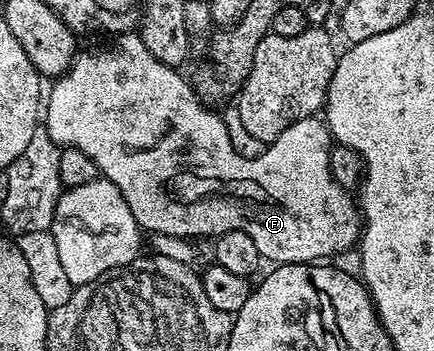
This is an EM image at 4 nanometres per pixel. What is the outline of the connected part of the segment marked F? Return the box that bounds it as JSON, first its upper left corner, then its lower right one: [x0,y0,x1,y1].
[45,33,363,264]

